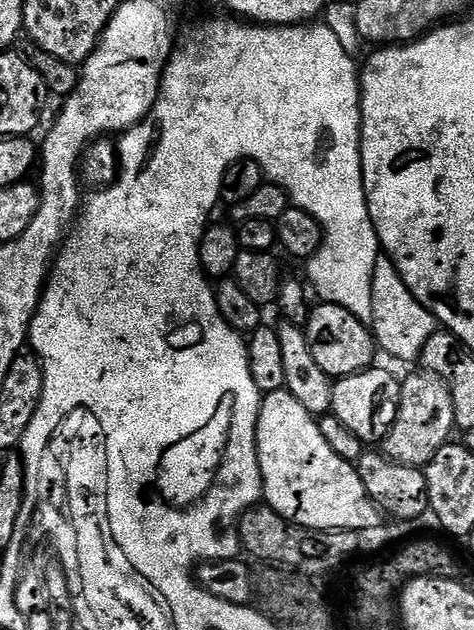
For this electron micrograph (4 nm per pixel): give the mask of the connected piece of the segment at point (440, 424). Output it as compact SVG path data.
M417 372L401 378L400 411L396 411L396 423L392 423L388 435L380 442L380 449L391 461L422 469L440 447L448 444L450 432L455 432L456 426L448 387L434 373Z

